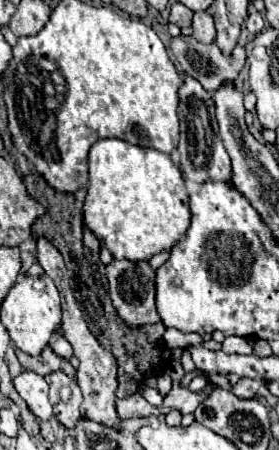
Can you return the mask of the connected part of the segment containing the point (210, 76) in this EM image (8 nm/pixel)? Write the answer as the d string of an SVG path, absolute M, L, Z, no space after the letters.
M181 35L171 39L171 51L175 53L181 69L195 77L209 93L235 81L245 65L245 49L241 45L237 45L231 55L225 55L215 43L203 45L193 37Z

